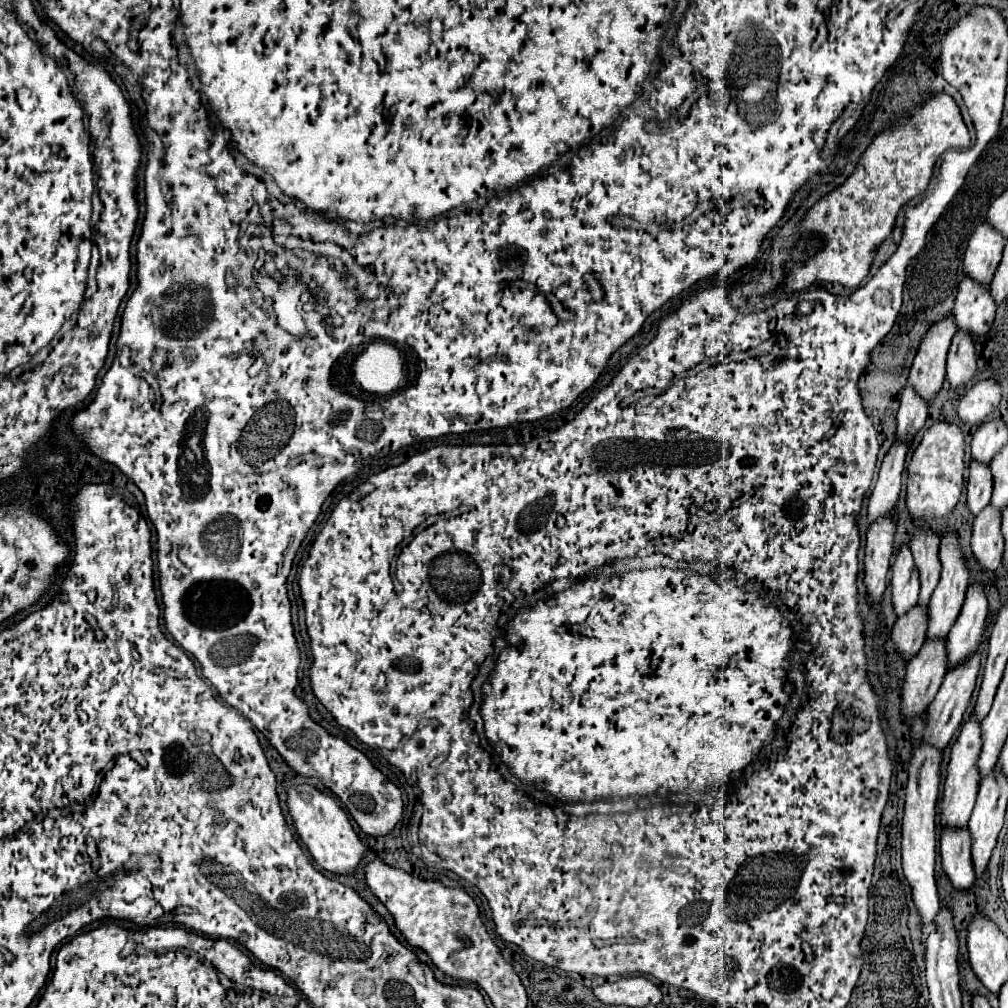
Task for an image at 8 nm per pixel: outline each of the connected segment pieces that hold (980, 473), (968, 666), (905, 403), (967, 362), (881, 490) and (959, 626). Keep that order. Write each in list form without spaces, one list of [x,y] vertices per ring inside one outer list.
[[[971,461],[967,481],[967,505],[973,515],[977,515],[985,505],[989,505],[991,493],[993,493],[993,475],[989,475],[989,465]]]
[[[977,649],[977,655],[973,655],[973,659],[965,659],[965,663],[961,663],[961,667],[957,667],[957,671],[947,671],[939,693],[935,695],[933,703],[929,705],[929,721],[927,721],[925,739],[923,739],[925,743],[935,745],[937,749],[943,749],[949,743],[949,739],[957,731],[957,727],[963,719],[963,713],[969,705],[969,699],[971,699],[971,693],[975,689],[975,681],[979,675],[979,667],[981,667],[981,649]]]
[[[907,383],[905,389],[901,391],[901,407],[897,413],[897,437],[899,439],[911,441],[915,437],[915,433],[925,425],[927,407],[929,407],[929,401],[919,399],[919,395]]]
[[[957,331],[947,357],[947,381],[953,389],[965,385],[975,375],[975,343],[965,335],[965,331]]]
[[[895,439],[891,449],[887,451],[879,469],[877,485],[869,499],[869,523],[895,509],[901,491],[901,475],[905,469],[907,451],[909,451],[909,441],[899,441],[899,439]]]
[[[971,583],[969,591],[965,595],[965,603],[961,607],[961,615],[957,617],[957,623],[953,625],[953,631],[949,631],[947,639],[947,651],[949,651],[949,667],[953,669],[963,657],[971,655],[983,637],[983,627],[987,619],[987,595],[981,583]]]

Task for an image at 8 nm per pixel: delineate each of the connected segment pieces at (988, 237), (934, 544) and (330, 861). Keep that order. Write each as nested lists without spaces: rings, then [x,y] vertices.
[[[987,221],[977,225],[965,251],[965,273],[979,283],[991,283],[1001,261],[1003,245],[1005,239],[1001,239]]]
[[[917,529],[911,535],[909,541],[909,549],[915,557],[915,565],[919,569],[921,575],[921,595],[919,595],[919,603],[927,605],[937,583],[939,583],[939,575],[941,575],[941,561],[939,561],[939,535],[935,531],[925,531],[925,529]]]
[[[297,785],[287,789],[287,805],[289,813],[293,817],[293,823],[297,827],[297,833],[317,865],[321,865],[325,871],[343,875],[343,877],[353,877],[359,863],[367,855],[367,847],[359,839],[359,835],[353,831],[347,813],[325,793],[317,791],[311,785]]]

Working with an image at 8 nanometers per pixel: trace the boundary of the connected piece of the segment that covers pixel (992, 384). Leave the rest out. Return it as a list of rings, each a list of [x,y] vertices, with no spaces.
[[[985,379],[967,389],[965,397],[959,401],[959,419],[969,425],[979,425],[991,417],[1001,401],[1001,387],[993,379]]]

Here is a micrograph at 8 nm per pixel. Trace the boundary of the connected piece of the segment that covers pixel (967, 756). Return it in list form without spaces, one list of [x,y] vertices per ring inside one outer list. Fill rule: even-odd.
[[[971,713],[971,717],[961,727],[961,733],[951,747],[951,761],[947,765],[947,779],[943,787],[943,803],[941,803],[941,823],[963,827],[969,821],[969,815],[975,805],[975,797],[979,791],[981,775],[977,771],[977,755],[981,753],[981,721]]]

